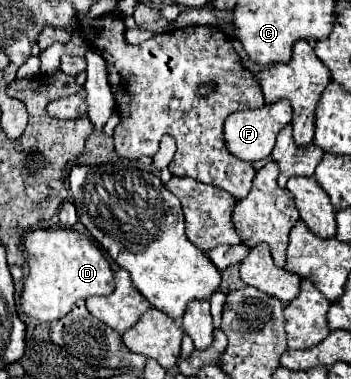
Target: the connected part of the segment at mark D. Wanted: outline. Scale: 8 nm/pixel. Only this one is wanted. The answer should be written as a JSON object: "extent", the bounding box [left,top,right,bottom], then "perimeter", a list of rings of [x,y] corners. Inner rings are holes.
{"extent":[21,228,115,322],"perimeter":[[[69,228],[31,230],[25,236],[29,274],[23,282],[21,310],[41,322],[57,322],[71,312],[79,298],[107,296],[115,290],[113,270],[103,250],[91,238]]]}

